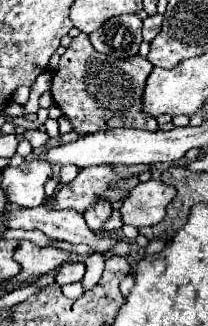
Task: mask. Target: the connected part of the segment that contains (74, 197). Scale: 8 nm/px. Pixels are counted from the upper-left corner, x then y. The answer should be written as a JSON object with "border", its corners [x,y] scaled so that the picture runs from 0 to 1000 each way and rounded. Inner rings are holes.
{"border":[[[433,509],[385,521],[337,564],[298,564],[260,601],[212,620],[212,632],[240,644],[356,638],[404,656],[462,620],[596,613],[663,558],[663,534],[577,546],[548,509]]]}

